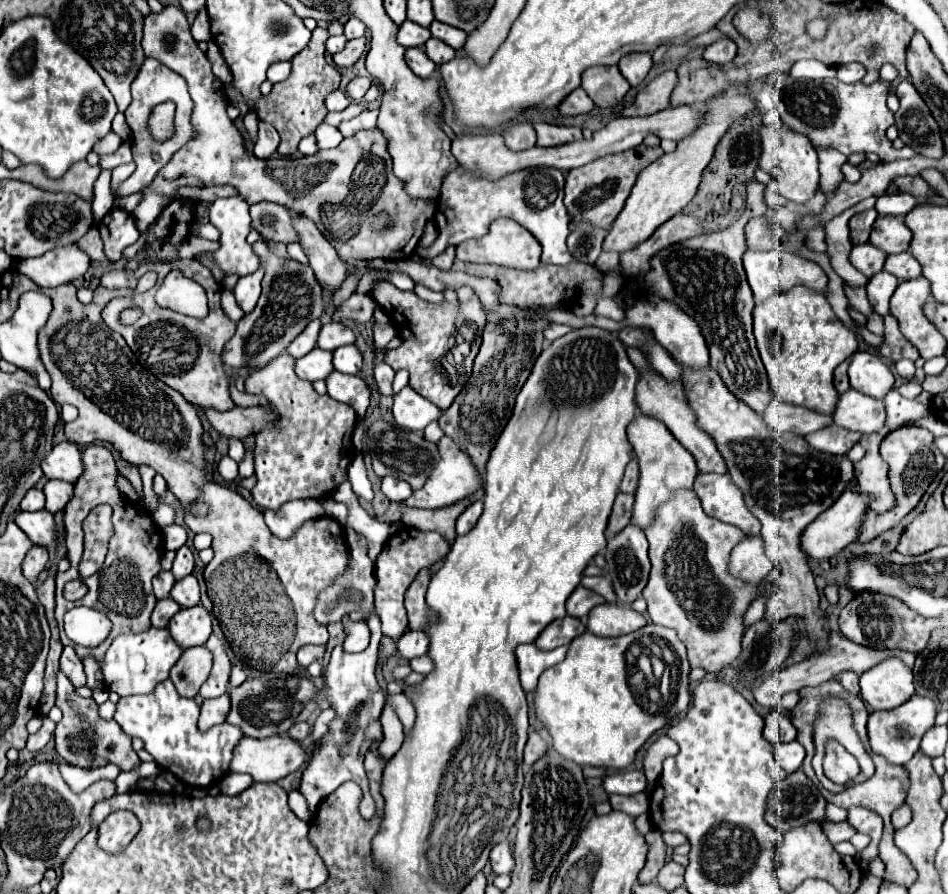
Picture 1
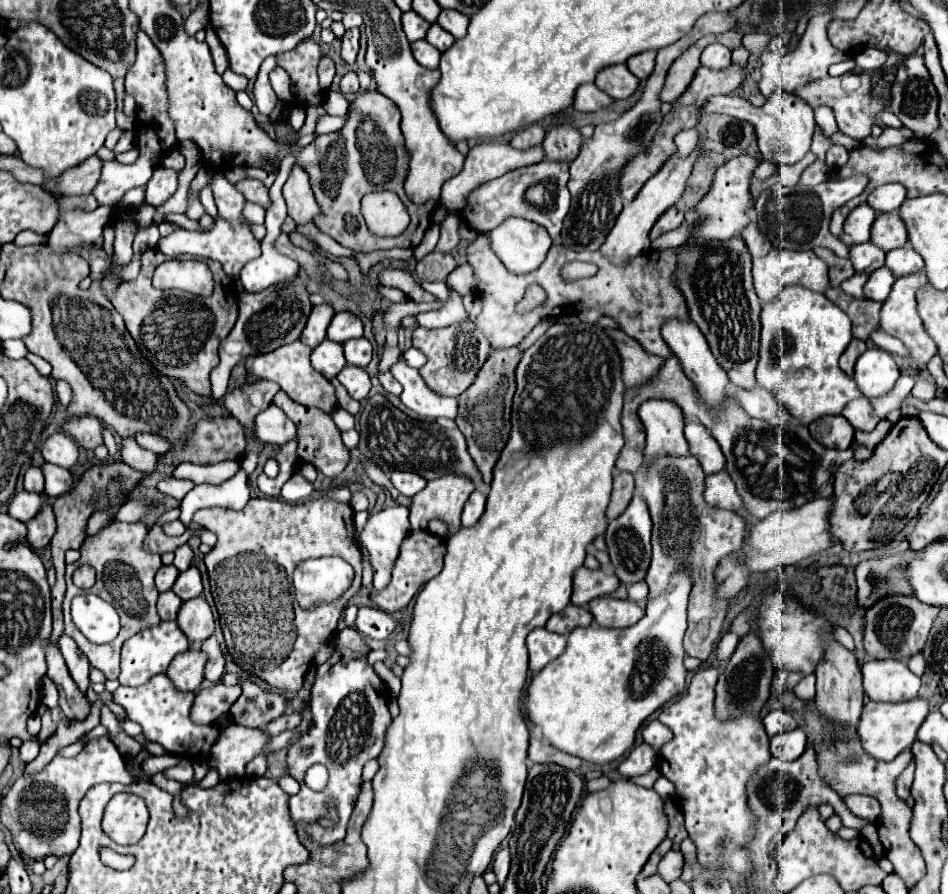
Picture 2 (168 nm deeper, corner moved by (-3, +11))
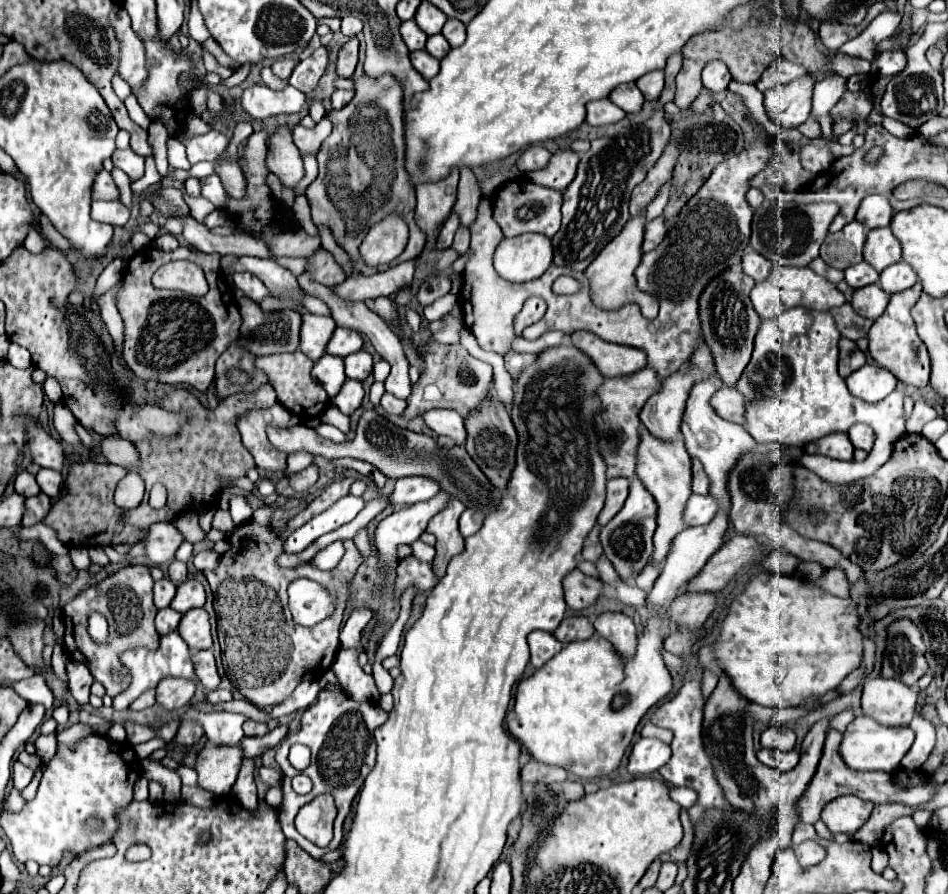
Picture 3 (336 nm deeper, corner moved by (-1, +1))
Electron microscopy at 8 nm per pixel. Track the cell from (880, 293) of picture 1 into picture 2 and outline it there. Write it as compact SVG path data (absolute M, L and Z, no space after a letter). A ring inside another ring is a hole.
M886 267L876 269L876 271L868 277L868 281L866 281L866 285L864 285L864 295L866 295L866 299L880 301L880 303L886 301L886 297L888 297L888 293L890 293L894 281L896 281L894 275L892 275Z

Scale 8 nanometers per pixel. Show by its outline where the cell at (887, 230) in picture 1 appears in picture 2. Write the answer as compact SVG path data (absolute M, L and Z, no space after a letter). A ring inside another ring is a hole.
M896 211L892 213L878 213L878 217L872 223L872 239L876 247L882 251L892 251L898 247L904 247L908 243L906 227Z

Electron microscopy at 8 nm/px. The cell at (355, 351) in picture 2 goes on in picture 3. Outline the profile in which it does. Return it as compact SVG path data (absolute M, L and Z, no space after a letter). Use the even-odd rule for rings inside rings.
M358 351L354 355L348 355L344 359L346 363L346 377L364 381L372 373L372 355L366 351Z

